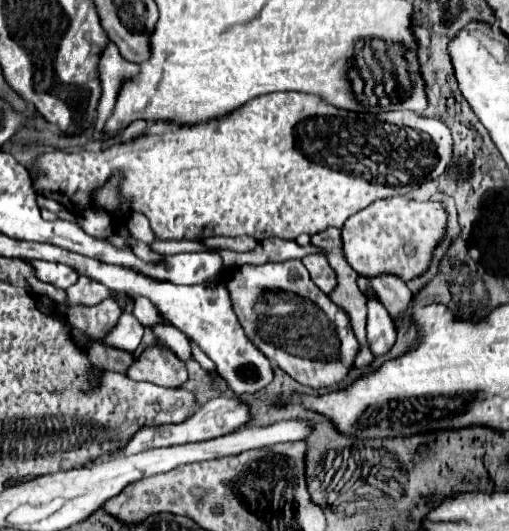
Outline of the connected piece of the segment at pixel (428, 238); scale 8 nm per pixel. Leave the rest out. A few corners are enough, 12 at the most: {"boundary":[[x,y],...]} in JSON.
{"boundary":[[401,196],[351,216],[341,236],[359,276],[407,282],[445,232],[439,202]]}

